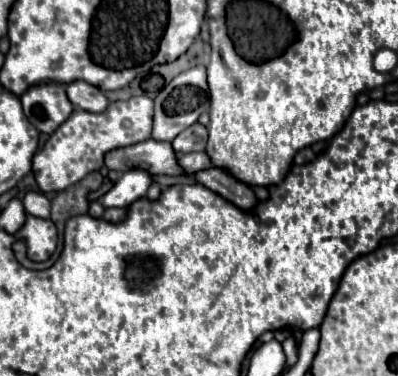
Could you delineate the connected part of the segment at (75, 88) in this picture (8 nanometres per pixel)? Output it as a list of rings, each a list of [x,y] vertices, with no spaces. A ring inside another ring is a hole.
[[[85,81],[69,83],[67,97],[75,107],[79,107],[83,111],[93,111],[93,113],[99,113],[109,105],[107,97],[101,91],[97,91],[95,85],[89,85]]]

